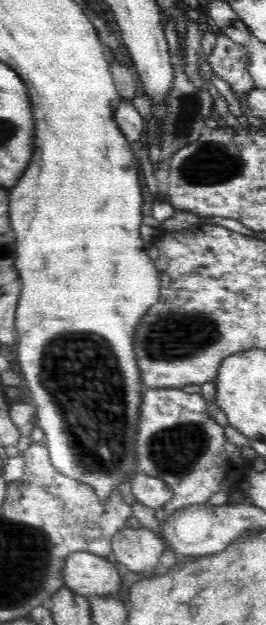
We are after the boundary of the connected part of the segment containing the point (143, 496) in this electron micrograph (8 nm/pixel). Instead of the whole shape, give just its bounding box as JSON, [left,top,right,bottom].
[131,472,174,508]

